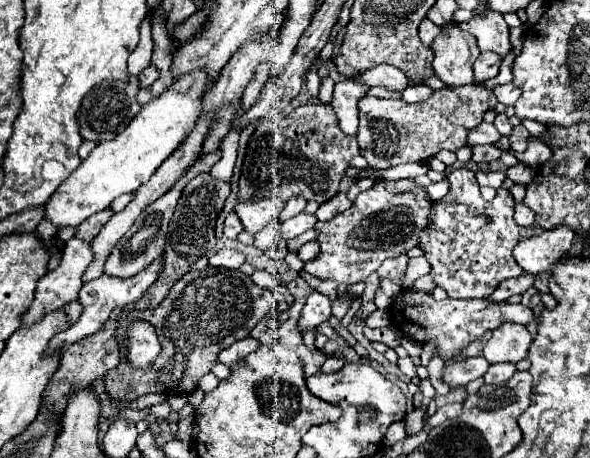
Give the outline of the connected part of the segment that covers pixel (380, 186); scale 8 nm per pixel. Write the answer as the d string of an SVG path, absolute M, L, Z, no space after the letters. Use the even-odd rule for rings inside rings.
M414 178L396 182L380 180L370 190L360 192L346 212L314 226L318 230L316 240L320 242L320 254L306 262L304 270L316 278L336 280L344 286L364 282L386 258L406 254L410 248L418 246L420 232L430 222L432 210L434 200Z

